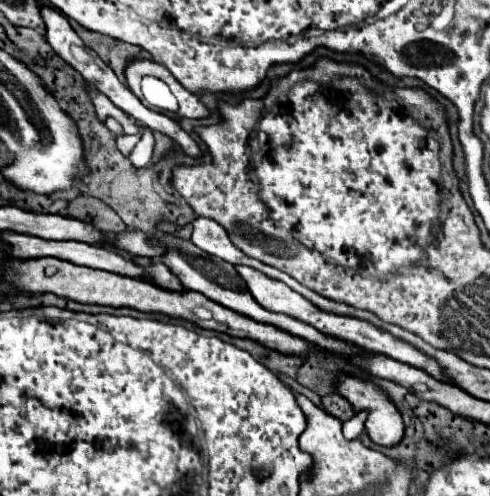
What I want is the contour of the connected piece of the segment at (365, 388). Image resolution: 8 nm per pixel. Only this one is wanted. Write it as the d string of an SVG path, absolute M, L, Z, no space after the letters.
M340 376L338 394L350 400L354 412L364 408L370 410L366 420L366 432L370 434L374 444L394 446L402 440L404 434L402 416L398 414L398 410L394 410L390 398L386 398L386 394L382 394L382 390L376 384L352 376Z

